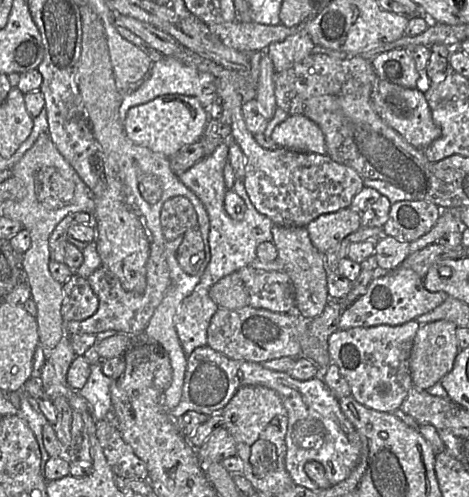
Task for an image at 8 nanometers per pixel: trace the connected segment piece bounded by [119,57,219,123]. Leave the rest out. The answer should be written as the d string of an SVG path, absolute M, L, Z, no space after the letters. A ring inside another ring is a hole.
M164 57L162 60L152 64L152 67L145 79L132 91L125 93L119 108L120 120L124 123L128 111L158 97L165 95L182 95L194 97L205 107L209 115L209 106L218 101L215 77L207 72L202 72L194 67L187 66L172 57Z

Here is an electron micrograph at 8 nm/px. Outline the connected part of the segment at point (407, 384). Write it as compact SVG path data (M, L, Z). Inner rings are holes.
M411 320L398 326L338 330L329 337L330 360L346 378L354 399L379 412L393 413L401 407L413 387L410 357L419 327L416 320Z

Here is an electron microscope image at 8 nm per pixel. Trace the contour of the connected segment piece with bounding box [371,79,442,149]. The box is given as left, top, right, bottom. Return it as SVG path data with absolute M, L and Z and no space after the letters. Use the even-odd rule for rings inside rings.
M378 79L371 94L371 102L383 121L417 149L425 149L442 134L441 128L432 118L431 109L424 94L416 88L405 88Z

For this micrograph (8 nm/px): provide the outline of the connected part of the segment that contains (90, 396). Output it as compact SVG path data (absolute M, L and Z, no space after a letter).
M102 361L91 365L87 382L78 393L92 406L95 421L113 420L110 386L111 378L104 375Z

